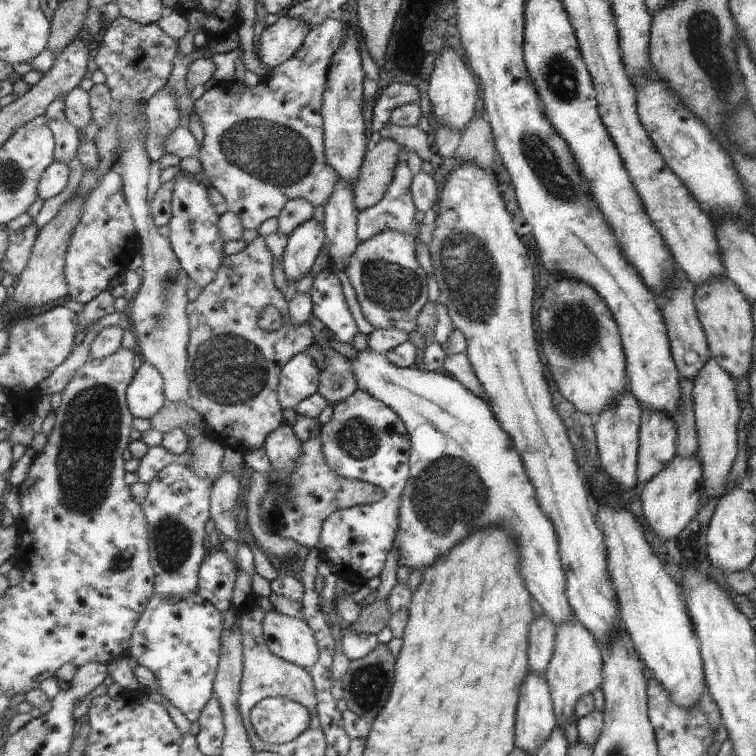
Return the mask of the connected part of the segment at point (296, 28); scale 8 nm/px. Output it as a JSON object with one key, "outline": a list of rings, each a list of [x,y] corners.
{"outline":[[[280,15],[280,20],[262,34],[258,46],[258,58],[274,70],[289,62],[307,42],[313,28],[301,19]]]}

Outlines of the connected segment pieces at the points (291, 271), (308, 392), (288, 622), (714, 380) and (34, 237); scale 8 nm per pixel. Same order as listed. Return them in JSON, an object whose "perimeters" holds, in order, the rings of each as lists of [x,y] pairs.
{"perimeters":[[[[313,219],[301,225],[289,236],[288,246],[283,256],[283,268],[287,282],[304,280],[314,270],[318,256],[327,242],[325,224]]],[[[308,354],[296,356],[280,376],[278,400],[282,409],[295,410],[302,402],[319,393],[322,374],[323,371]]],[[[272,610],[267,614],[264,629],[270,649],[283,660],[308,670],[320,662],[320,644],[306,620]]],[[[708,360],[693,379],[693,412],[698,439],[698,458],[704,474],[701,503],[722,496],[726,492],[728,474],[732,470],[738,452],[738,425],[744,419],[744,412],[738,406],[736,380],[726,370],[722,370],[716,360]]],[[[32,223],[23,230],[11,231],[11,246],[4,271],[19,279],[30,265],[41,230]]]]}

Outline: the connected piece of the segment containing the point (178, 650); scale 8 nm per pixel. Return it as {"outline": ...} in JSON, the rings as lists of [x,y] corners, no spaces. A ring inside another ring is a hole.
{"outline":[[[201,593],[179,602],[170,602],[157,594],[135,630],[131,649],[133,657],[157,674],[160,692],[192,723],[201,722],[203,711],[215,696],[225,623],[225,614]]]}

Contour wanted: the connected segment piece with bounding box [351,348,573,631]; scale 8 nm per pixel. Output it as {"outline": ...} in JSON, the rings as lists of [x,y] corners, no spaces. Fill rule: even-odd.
{"outline":[[[370,348],[367,352],[358,352],[357,359],[352,359],[354,364],[356,375],[359,376],[359,386],[361,390],[366,390],[370,392],[375,398],[378,398],[381,402],[390,406],[397,414],[404,420],[407,424],[407,428],[412,434],[412,448],[414,452],[420,456],[420,466],[412,466],[412,482],[408,484],[408,490],[405,491],[403,506],[401,509],[401,524],[400,533],[397,537],[396,548],[399,550],[399,565],[408,566],[411,573],[414,570],[422,570],[423,574],[426,569],[430,569],[439,560],[440,554],[450,554],[450,550],[454,546],[458,546],[464,536],[468,538],[468,534],[476,528],[484,528],[484,526],[508,526],[510,532],[514,532],[518,538],[520,538],[520,546],[522,546],[522,554],[524,556],[524,564],[522,564],[522,572],[524,572],[524,578],[528,588],[532,591],[535,599],[538,600],[540,606],[542,606],[543,612],[548,614],[548,618],[552,618],[555,622],[556,631],[558,627],[562,626],[564,622],[568,622],[570,618],[573,617],[573,610],[570,606],[568,597],[566,596],[566,576],[564,576],[564,570],[562,570],[562,564],[560,564],[560,552],[558,552],[558,536],[554,532],[554,526],[552,526],[551,518],[548,518],[538,502],[536,502],[536,485],[532,484],[531,474],[528,474],[527,462],[524,462],[523,455],[520,454],[518,448],[515,447],[515,442],[512,440],[512,435],[508,434],[507,430],[504,430],[502,424],[500,424],[500,419],[496,418],[495,411],[489,403],[486,404],[484,400],[476,396],[474,392],[470,392],[470,388],[466,388],[460,380],[456,380],[452,375],[447,376],[443,371],[430,372],[426,369],[417,367],[403,368],[400,366],[395,366],[390,359],[384,354],[379,354],[378,351],[374,351]]]}

